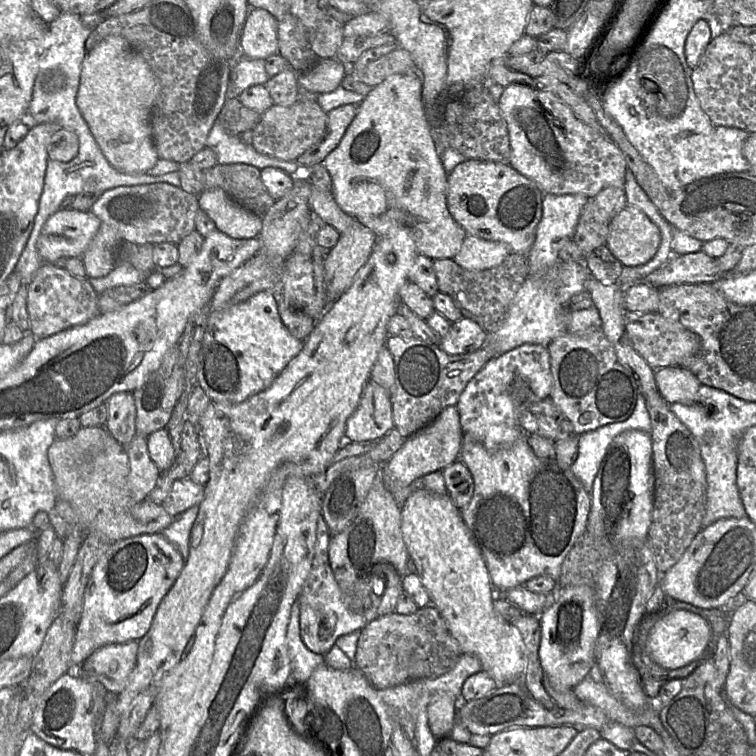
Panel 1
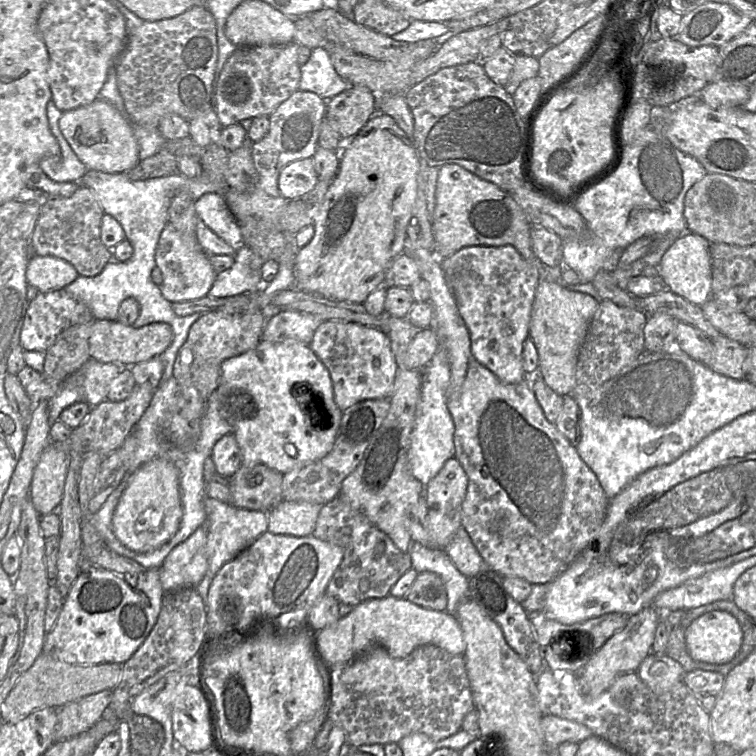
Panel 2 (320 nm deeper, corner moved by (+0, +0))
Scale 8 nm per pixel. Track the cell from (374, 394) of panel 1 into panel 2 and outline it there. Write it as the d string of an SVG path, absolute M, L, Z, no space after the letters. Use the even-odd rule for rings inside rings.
M326 320L316 329L309 347L329 371L334 401L342 412L361 401L392 395L398 366L384 331L350 321Z

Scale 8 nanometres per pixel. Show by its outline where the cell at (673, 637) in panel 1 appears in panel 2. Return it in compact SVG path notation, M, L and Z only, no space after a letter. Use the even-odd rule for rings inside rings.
M710 611L695 619L685 632L691 657L699 662L725 664L736 656L743 641L738 620L726 611Z

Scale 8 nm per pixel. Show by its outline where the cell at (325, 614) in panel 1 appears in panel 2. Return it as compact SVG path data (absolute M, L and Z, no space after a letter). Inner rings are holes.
M337 496L322 507L312 535L343 549L342 562L325 591L326 595L335 598L340 604L356 607L370 599L384 598L390 595L398 580L412 569L409 553L402 552L387 534L355 509L345 497ZM377 546L384 546L381 556L374 554Z

